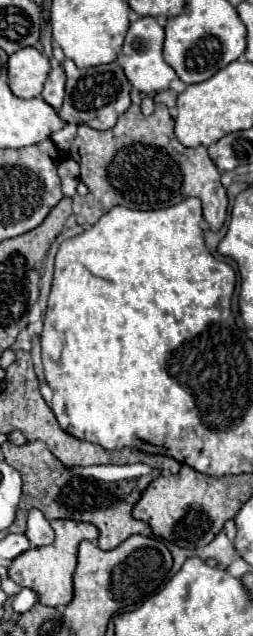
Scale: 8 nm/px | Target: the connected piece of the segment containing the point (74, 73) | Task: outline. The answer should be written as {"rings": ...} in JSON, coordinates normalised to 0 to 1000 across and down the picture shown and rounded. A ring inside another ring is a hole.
{"rings":[[[269,91],[245,97],[245,104],[253,104],[269,129],[261,129],[253,164],[229,173],[237,186],[285,195],[348,195],[356,201],[379,201],[379,204],[443,201],[466,182],[498,176],[514,167],[514,129],[490,119],[482,107],[458,97],[435,97],[411,104],[364,104],[364,107],[308,107]],[[458,129],[466,129],[466,145],[451,135]]]}

